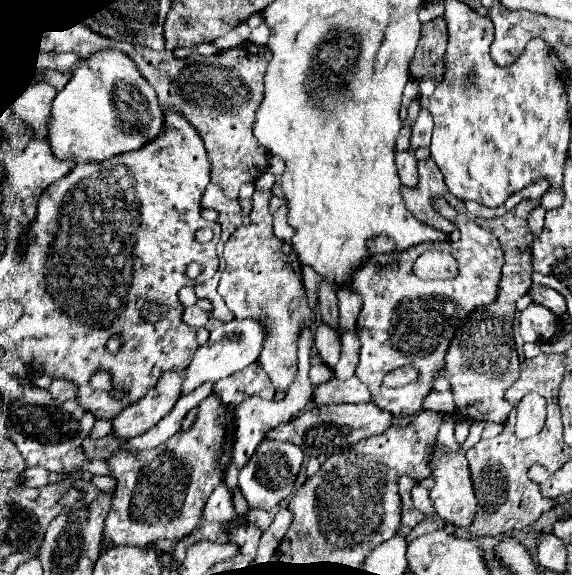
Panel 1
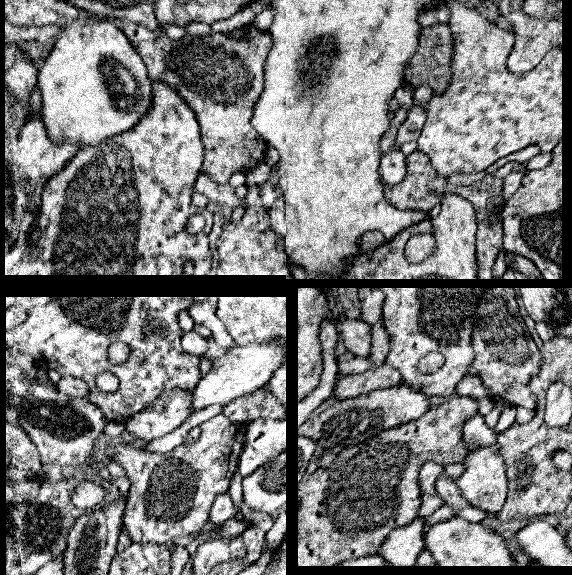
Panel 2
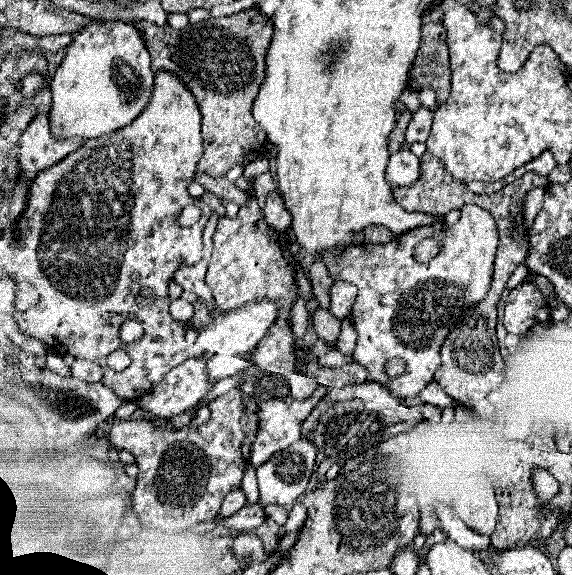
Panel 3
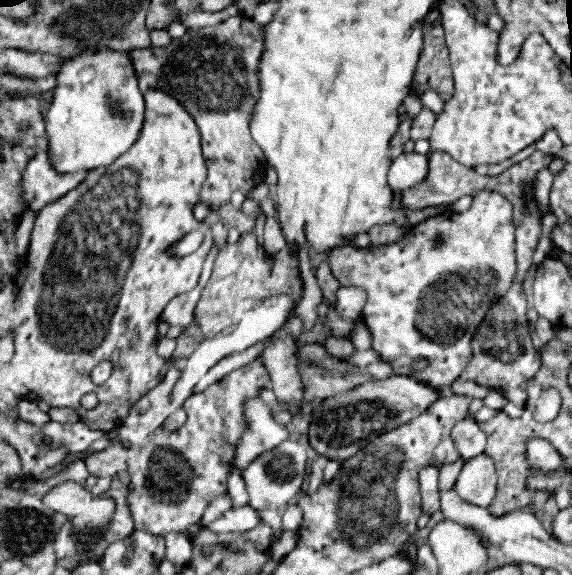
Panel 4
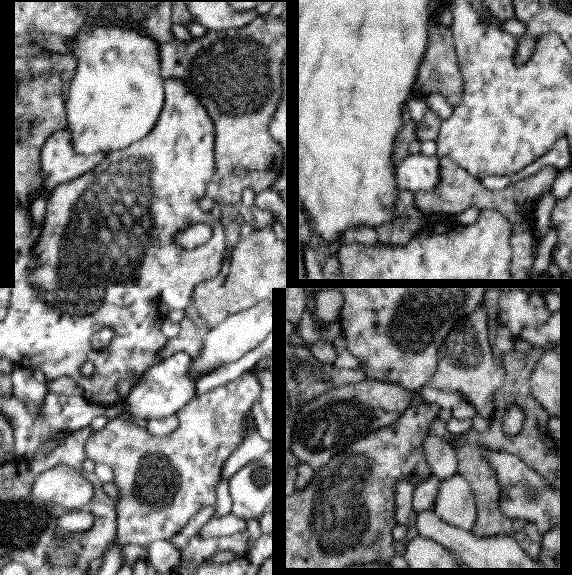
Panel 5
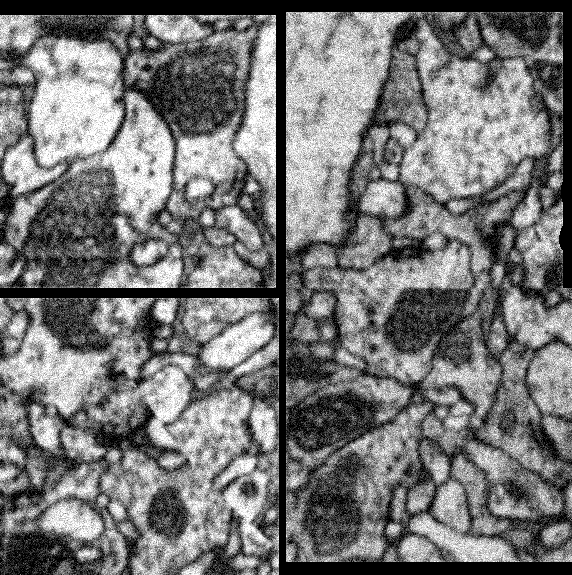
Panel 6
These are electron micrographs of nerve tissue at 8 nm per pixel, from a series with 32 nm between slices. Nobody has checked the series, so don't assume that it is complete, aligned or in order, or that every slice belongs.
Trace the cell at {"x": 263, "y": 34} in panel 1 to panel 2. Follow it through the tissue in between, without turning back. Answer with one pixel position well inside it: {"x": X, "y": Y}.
{"x": 264, "y": 20}

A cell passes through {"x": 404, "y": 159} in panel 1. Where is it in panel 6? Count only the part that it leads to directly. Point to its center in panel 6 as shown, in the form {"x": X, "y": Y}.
{"x": 382, "y": 199}

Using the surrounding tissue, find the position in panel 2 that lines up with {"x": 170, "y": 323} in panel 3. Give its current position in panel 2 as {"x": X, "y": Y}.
{"x": 182, "y": 356}

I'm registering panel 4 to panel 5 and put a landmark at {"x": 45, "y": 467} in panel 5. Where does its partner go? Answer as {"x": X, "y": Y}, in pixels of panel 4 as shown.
{"x": 51, "y": 481}

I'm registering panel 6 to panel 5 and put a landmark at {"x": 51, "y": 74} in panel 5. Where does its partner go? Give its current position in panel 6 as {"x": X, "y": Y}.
{"x": 12, "y": 88}

